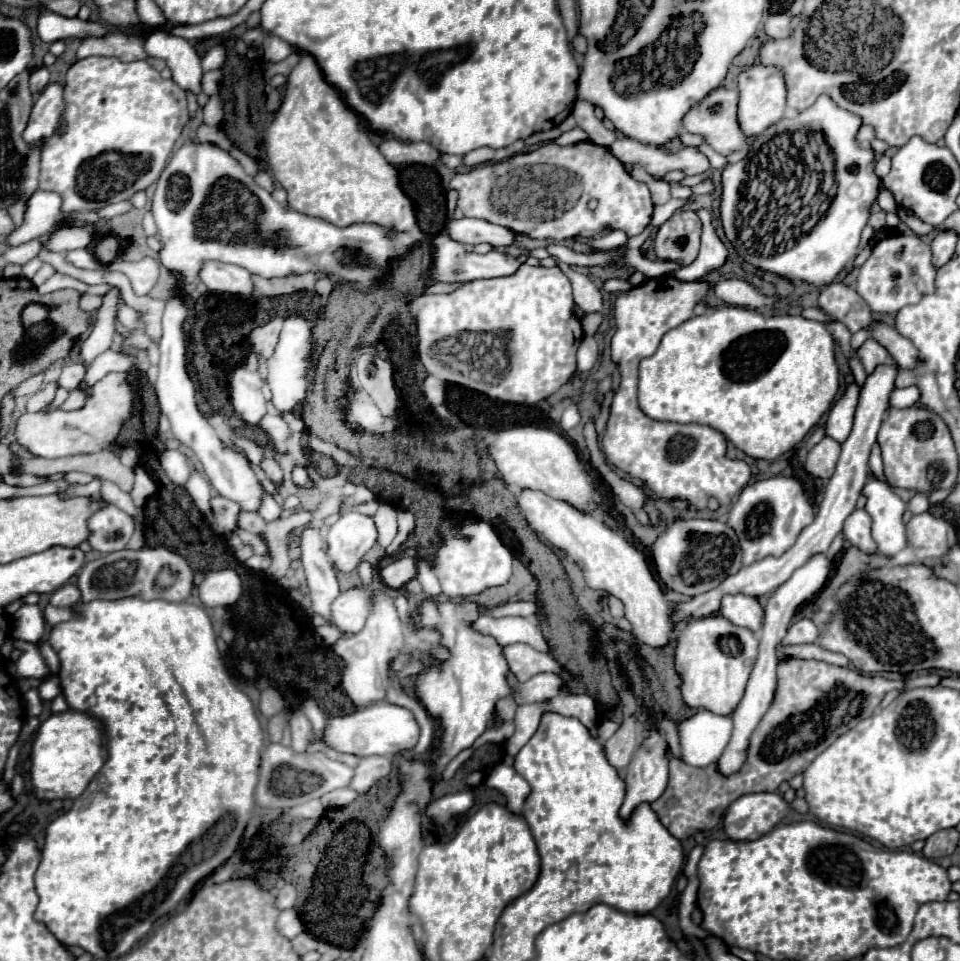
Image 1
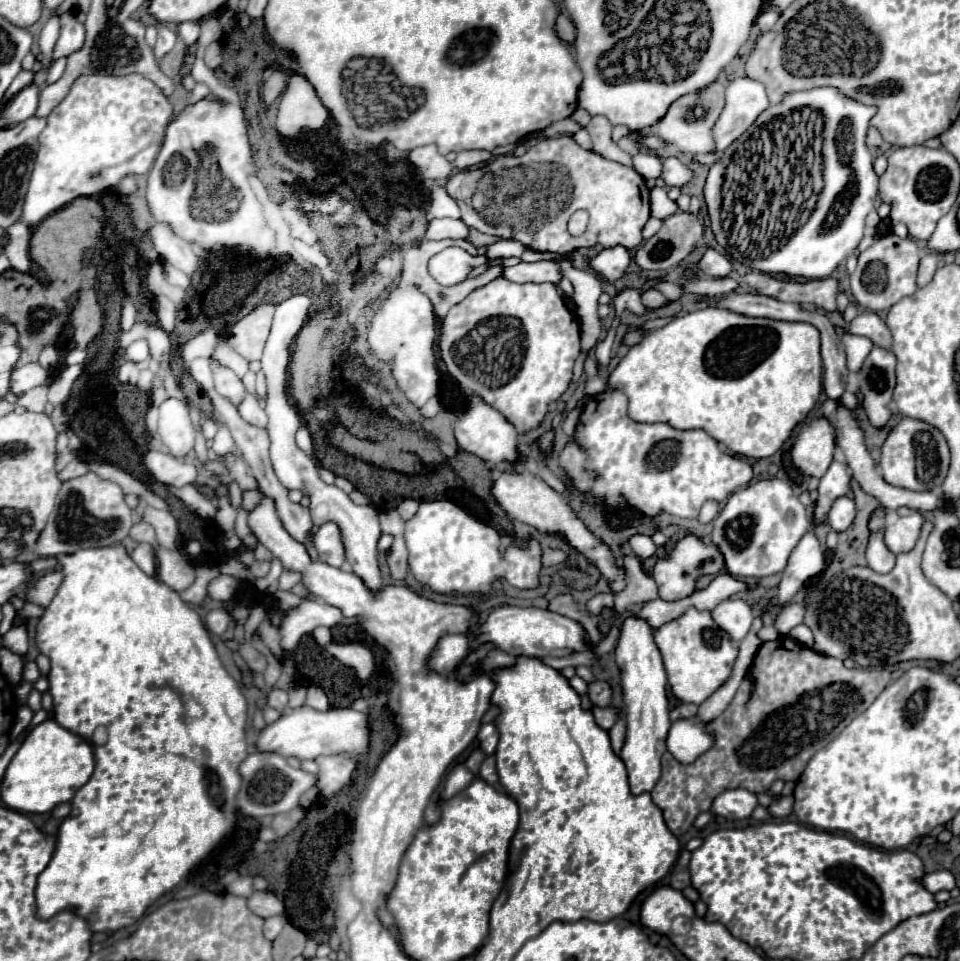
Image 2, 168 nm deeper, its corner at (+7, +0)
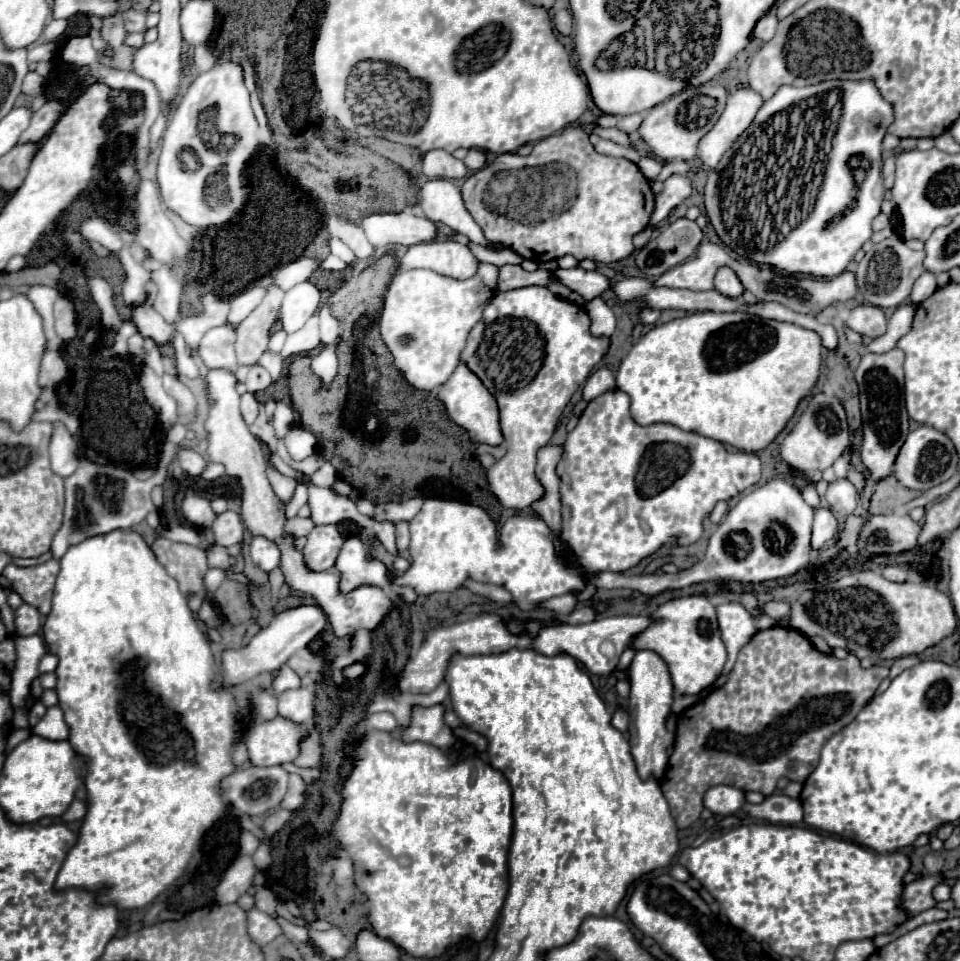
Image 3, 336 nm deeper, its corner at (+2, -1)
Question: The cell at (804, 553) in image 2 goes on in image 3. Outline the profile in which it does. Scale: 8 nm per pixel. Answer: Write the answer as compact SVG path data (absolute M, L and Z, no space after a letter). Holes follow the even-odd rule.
M829 507L815 509L815 521L813 521L813 547L823 547L825 541L833 539L837 531L837 515Z

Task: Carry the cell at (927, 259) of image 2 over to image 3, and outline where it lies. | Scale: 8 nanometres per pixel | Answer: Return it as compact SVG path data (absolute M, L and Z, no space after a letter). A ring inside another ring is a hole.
M925 271L913 285L913 291L911 291L911 303L919 305L923 303L925 299L929 299L933 293L935 293L937 285L935 285L935 275L929 275L929 271Z

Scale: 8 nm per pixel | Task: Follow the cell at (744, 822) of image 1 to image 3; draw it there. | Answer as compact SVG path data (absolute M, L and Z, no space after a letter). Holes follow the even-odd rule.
M715 785L707 789L703 797L703 805L719 815L733 815L745 803L745 793L731 785Z

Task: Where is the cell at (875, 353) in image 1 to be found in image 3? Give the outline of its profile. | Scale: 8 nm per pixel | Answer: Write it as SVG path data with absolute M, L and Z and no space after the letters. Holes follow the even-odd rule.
M891 349L887 353L867 353L855 371L863 417L861 461L873 481L883 481L885 477L893 475L895 459L909 433L909 415L905 411L903 399L903 359L905 355L901 349Z

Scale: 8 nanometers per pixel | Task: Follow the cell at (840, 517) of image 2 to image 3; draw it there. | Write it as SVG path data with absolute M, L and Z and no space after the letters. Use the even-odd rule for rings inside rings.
M835 479L829 483L827 493L825 493L825 501L829 503L829 507L833 507L833 511L837 515L851 515L857 507L857 489L853 487L853 483L849 479Z

